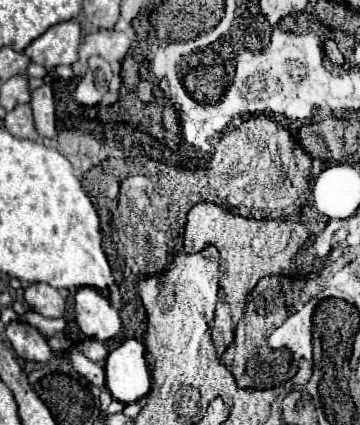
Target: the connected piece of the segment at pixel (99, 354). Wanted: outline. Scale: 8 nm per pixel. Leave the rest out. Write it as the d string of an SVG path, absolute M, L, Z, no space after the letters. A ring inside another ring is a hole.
M85 339L83 343L79 343L79 351L95 363L105 363L107 353L109 353L107 347L97 339Z

